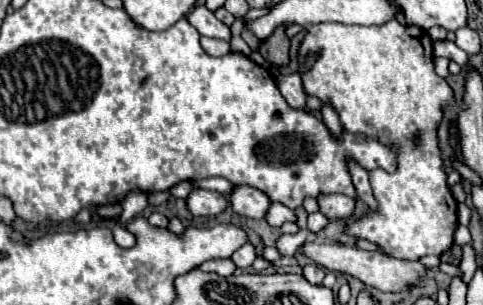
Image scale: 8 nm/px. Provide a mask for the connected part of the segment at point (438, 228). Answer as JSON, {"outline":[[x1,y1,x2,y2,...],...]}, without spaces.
{"outline":[[395,18,381,26,345,26,345,24,315,24,305,32,305,38,297,50,299,66,305,64,309,54,317,54,309,70,301,74,307,94,317,96,323,102,331,102,341,116,347,132,363,132,397,152,399,170,389,174,385,170,371,170,369,180,373,196,379,202,379,210,353,222,345,228,347,234,359,236,369,242,377,242,387,254,405,260,419,260,421,256,441,256,453,244,453,232,457,228,457,202,447,186,443,172,441,152,437,148,437,126,443,120,443,106,451,98,451,88,433,68,433,40,417,26,403,26]]}

